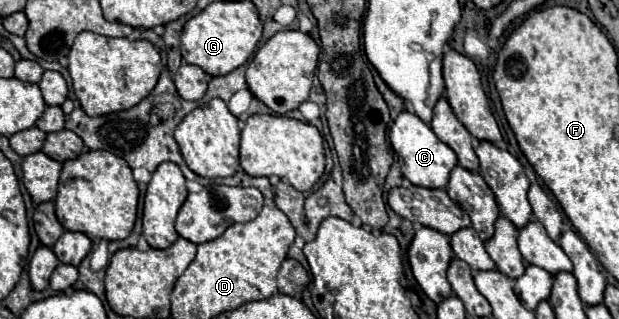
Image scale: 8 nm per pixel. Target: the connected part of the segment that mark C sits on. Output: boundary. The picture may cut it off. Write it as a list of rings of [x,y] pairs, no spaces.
[[[402,110],[394,120],[390,128],[390,144],[398,154],[403,176],[422,188],[444,188],[448,184],[450,170],[458,164],[454,150],[444,142],[440,142],[438,136],[432,132],[432,128],[426,122],[422,122],[414,112],[408,110]]]

